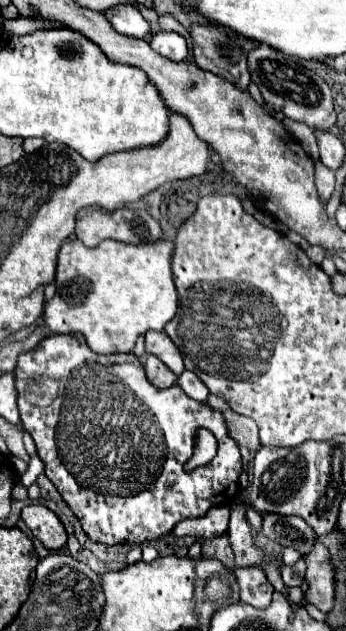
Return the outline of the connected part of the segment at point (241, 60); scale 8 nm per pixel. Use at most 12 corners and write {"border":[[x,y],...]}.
{"border":[[192,23],[196,65],[248,89],[246,51],[226,33]]}

